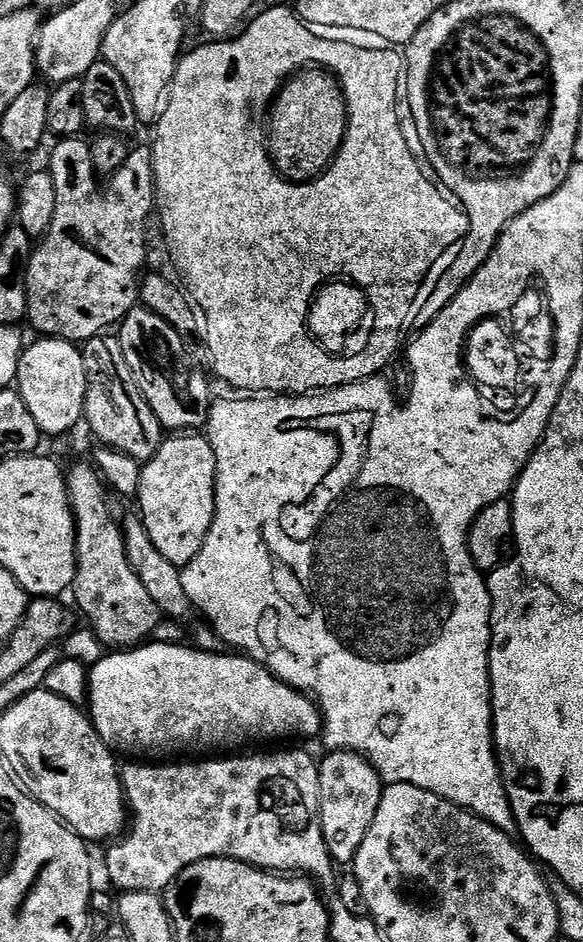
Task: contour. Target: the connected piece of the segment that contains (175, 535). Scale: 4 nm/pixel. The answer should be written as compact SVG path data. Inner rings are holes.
M169 435L161 443L158 454L154 454L154 458L150 458L140 469L139 500L138 515L150 534L150 542L158 546L158 554L181 566L190 563L198 550L202 550L202 542L206 542L216 509L216 459L207 435Z

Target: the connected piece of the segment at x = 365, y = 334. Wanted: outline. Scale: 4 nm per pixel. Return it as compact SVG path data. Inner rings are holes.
M329 282L323 284L308 311L308 330L313 340L327 357L334 357L336 362L348 362L359 359L368 349L368 343L375 329L373 306L368 303L368 295L360 285L351 282Z

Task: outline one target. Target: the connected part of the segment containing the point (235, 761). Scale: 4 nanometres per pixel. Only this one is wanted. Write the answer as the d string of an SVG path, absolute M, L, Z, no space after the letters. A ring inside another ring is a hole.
M268 752L265 756L232 756L227 758L196 758L193 764L184 764L188 762L128 762L128 765L123 765L120 773L120 784L124 787L124 798L130 813L130 827L111 845L112 848L108 852L108 876L112 879L111 887L120 892L159 892L163 893L164 889L168 888L178 878L178 874L182 874L182 870L186 870L190 866L194 866L194 862L202 862L206 858L230 858L231 860L241 860L247 864L253 864L256 868L262 868L266 872L275 872L277 874L299 874L305 878L311 878L313 881L319 882L321 885L333 883L332 868L334 869L334 861L328 852L326 846L326 838L322 834L322 826L320 825L320 787L318 786L318 774L320 773L320 765L317 757L312 757L308 752Z

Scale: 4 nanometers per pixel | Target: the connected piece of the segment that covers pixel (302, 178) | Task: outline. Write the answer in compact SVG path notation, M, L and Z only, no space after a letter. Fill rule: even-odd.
M308 70L281 87L273 101L268 132L269 159L289 183L309 183L325 170L340 150L348 128L348 109L339 81L330 73ZM314 162L305 171L303 166Z

